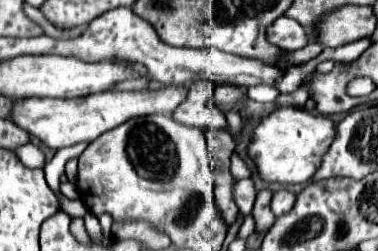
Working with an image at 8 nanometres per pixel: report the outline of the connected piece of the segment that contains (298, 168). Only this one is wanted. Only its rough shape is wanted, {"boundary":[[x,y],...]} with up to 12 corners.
{"boundary":[[281,107],[253,127],[247,155],[265,183],[307,183],[335,123]]}

